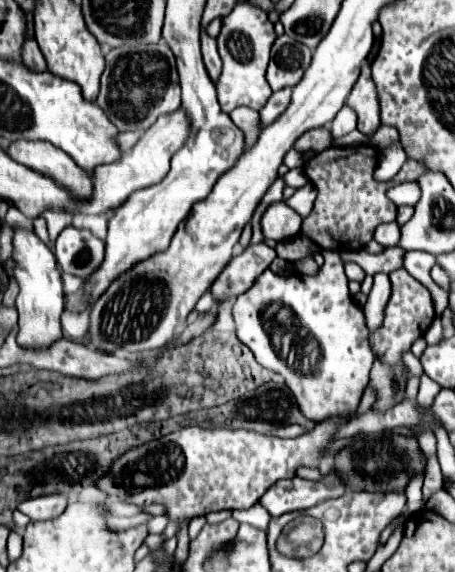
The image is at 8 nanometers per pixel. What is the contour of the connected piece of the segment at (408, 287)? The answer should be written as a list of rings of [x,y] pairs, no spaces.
[[[404,268],[392,272],[390,280],[392,280],[392,296],[386,306],[386,318],[384,318],[382,328],[370,336],[370,346],[382,362],[402,364],[402,352],[410,350],[412,342],[416,338],[424,336],[424,332],[428,330],[436,312],[434,312],[434,302],[432,302],[430,290],[424,284],[420,284],[414,276],[410,276]]]

